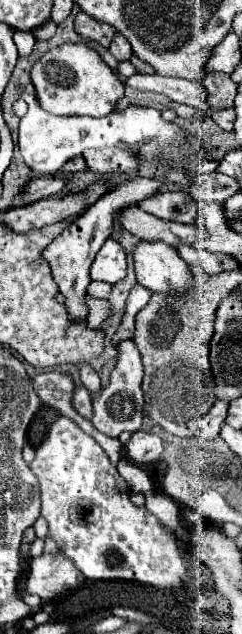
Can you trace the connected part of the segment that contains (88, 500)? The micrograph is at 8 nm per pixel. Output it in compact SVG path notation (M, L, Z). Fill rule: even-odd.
M60 415L50 425L42 445L36 447L36 457L30 463L30 469L40 483L40 513L48 521L48 535L88 579L128 579L156 589L176 589L188 581L188 569L174 535L164 529L164 525L146 507L140 509L130 501L130 487L124 477L120 477L96 439L84 433L70 417Z

